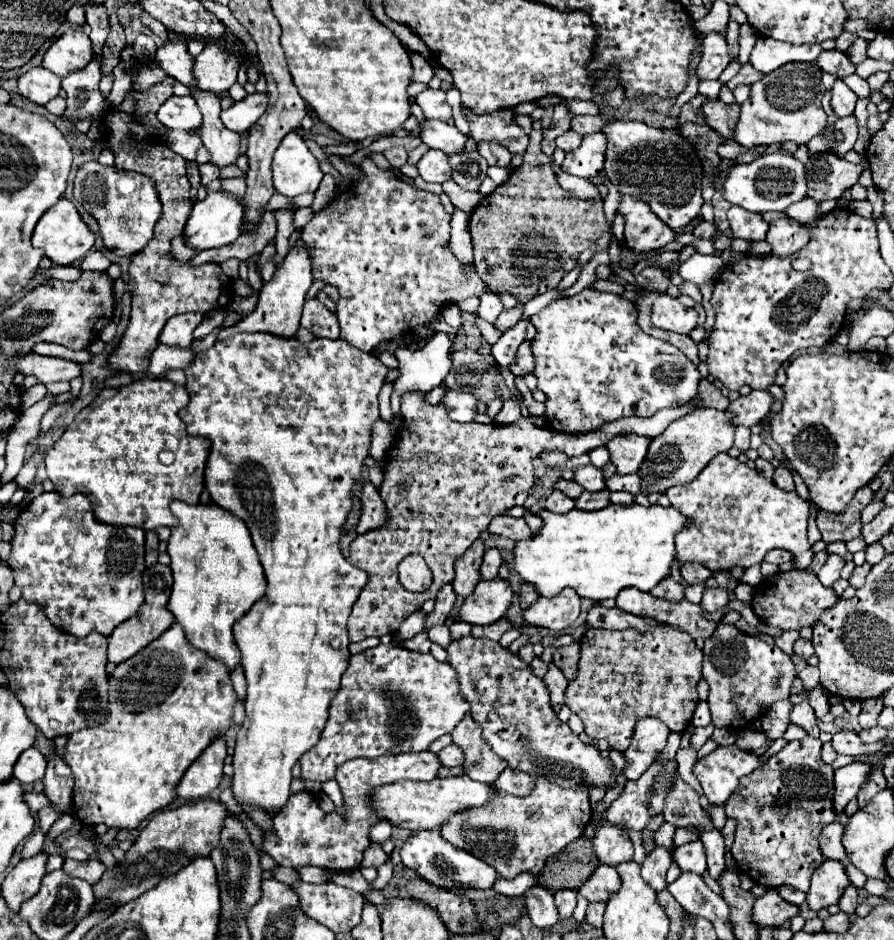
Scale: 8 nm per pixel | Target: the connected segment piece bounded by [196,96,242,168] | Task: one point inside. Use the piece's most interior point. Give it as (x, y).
(224, 147)

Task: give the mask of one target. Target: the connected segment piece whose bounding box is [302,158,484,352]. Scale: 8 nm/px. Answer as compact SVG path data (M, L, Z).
M370 158L356 164L362 172L362 180L350 184L346 192L336 196L326 208L304 226L302 240L312 256L312 276L340 290L338 322L340 338L360 348L362 352L376 350L380 342L392 340L408 328L428 324L438 312L470 296L480 296L484 282L472 272L464 272L450 252L450 220L440 204L440 196L418 190L410 182L400 180L390 170L378 168Z

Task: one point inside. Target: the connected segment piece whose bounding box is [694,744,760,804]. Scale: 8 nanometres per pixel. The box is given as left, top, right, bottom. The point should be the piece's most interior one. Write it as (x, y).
(719, 773)

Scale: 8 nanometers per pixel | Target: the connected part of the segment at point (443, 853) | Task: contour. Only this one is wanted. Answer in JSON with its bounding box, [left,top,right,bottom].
[400,830,498,888]

